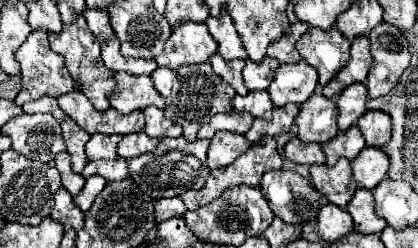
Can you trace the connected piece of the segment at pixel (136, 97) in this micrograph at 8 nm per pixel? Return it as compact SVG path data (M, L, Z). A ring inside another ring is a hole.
M116 72L114 80L116 86L110 98L110 106L118 112L128 114L132 110L144 110L150 104L164 108L164 98L152 86L150 76L132 76L126 72Z

